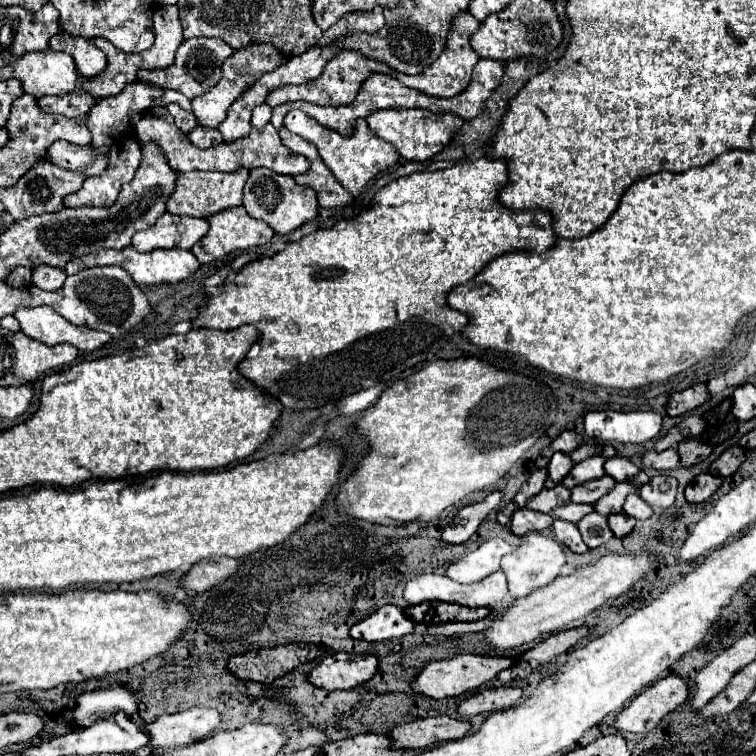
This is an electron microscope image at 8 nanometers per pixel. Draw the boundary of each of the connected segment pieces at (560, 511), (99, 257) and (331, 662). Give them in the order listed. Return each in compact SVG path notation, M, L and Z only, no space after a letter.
M567 503L563 507L557 507L551 515L555 519L563 519L563 521L571 521L571 523L579 523L587 513L593 511L593 505L577 505L577 503Z
M125 247L123 251L101 249L99 253L87 257L87 261L89 259L95 259L95 265L117 265L117 267L125 269L137 285L179 283L199 269L199 261L195 259L195 255L191 251L183 251L183 249L155 249L151 253L137 253L133 247Z
M333 653L305 673L307 681L325 691L353 689L369 681L377 671L377 657L369 653Z

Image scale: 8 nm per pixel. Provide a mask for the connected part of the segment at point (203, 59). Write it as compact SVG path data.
M195 37L195 39L187 39L181 43L175 63L167 69L159 69L159 71L147 71L141 69L139 71L139 79L145 79L153 85L159 85L163 89L173 89L183 93L189 99L195 99L203 93L207 93L211 87L215 87L215 83L219 83L221 79L221 65L225 63L225 59L233 53L233 49L223 41L223 39L205 39L205 37Z

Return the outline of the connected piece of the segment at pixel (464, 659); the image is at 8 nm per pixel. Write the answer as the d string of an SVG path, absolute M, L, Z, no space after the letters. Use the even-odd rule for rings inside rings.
M457 655L443 661L433 661L425 665L425 669L411 681L411 691L417 695L425 695L431 699L445 699L445 697L457 697L467 691L473 691L487 681L495 679L499 671L511 667L513 659L507 657L483 657L483 655Z

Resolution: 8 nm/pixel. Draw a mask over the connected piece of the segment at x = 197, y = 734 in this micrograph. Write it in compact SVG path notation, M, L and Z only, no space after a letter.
M191 707L175 715L159 715L143 731L149 735L149 747L181 747L205 739L219 725L221 715L209 707Z

